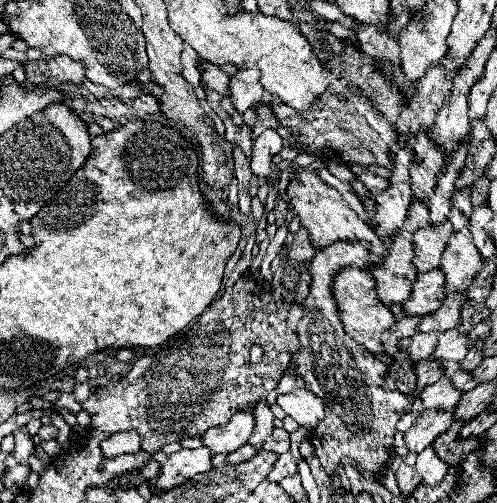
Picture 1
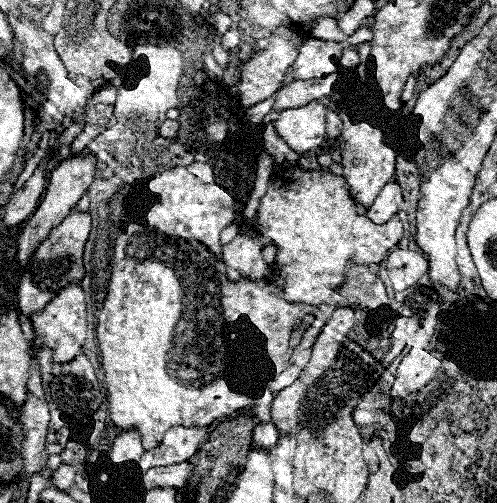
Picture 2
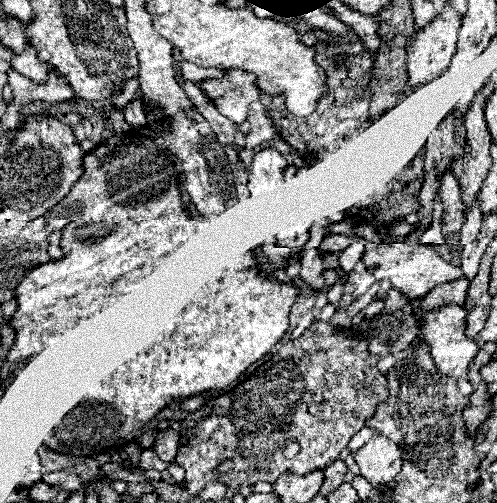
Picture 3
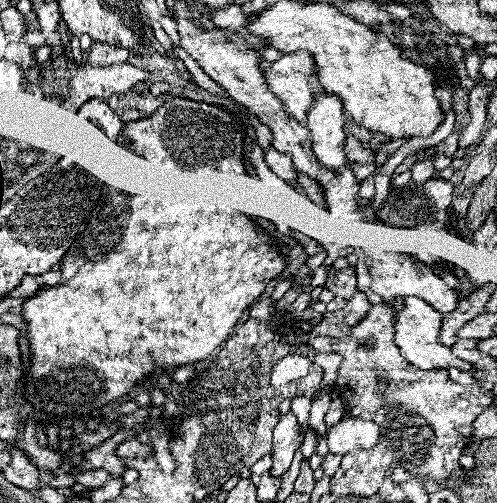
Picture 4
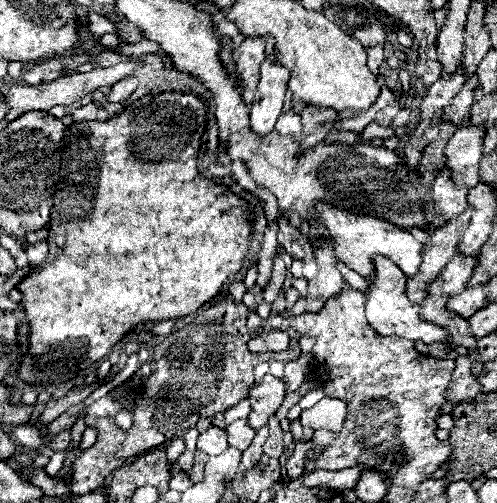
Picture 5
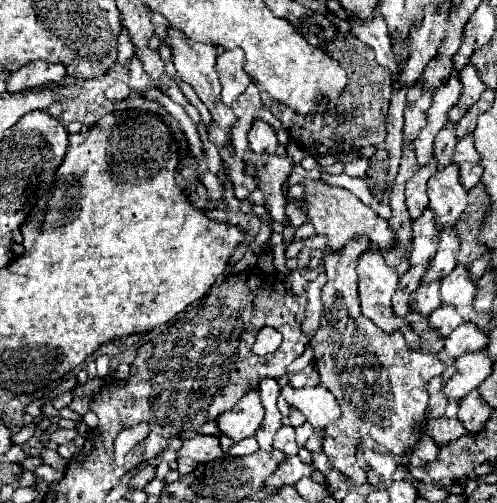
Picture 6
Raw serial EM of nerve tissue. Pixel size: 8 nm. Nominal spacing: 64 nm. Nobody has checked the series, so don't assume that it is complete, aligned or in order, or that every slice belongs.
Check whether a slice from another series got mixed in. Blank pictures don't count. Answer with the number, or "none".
2

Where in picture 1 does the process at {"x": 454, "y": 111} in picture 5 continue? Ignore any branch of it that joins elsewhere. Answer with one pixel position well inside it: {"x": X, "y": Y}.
{"x": 461, "y": 211}

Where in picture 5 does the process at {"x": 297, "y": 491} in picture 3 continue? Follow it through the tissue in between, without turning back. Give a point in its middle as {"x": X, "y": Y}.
{"x": 265, "y": 399}

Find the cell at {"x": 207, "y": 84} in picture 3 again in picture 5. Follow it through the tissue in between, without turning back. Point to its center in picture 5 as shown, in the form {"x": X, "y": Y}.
{"x": 250, "y": 55}

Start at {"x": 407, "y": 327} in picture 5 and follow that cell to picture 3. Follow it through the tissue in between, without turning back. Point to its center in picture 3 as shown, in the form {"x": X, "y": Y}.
{"x": 445, "y": 328}

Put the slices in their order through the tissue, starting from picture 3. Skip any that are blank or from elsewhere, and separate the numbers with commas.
3, 1, 6, 4, 5

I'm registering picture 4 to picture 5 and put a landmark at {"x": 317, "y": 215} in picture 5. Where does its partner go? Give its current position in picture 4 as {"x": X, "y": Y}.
{"x": 365, "y": 259}

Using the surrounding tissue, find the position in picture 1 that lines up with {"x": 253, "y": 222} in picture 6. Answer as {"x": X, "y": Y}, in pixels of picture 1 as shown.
{"x": 255, "y": 215}

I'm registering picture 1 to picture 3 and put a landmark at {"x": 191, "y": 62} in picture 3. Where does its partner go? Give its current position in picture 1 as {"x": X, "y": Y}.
{"x": 199, "y": 58}

